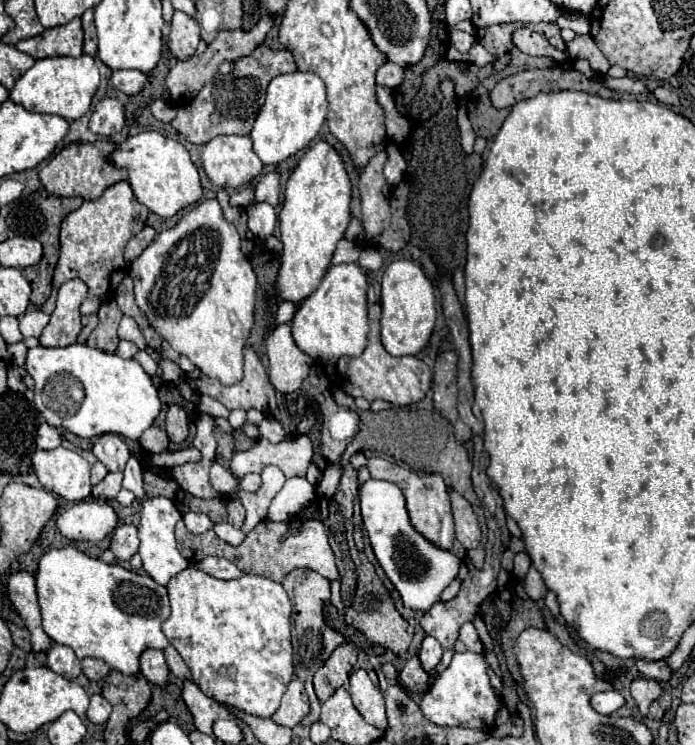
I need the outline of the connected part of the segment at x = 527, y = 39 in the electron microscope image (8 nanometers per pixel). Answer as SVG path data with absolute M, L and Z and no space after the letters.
M526 27L516 29L514 35L512 35L512 39L514 39L514 45L516 45L522 53L526 53L526 55L544 55L544 57L554 59L556 63L562 63L562 61L568 59L568 51L560 51L560 49L552 47L552 45L546 41L546 37L542 37L542 35L536 33L536 31L530 31L530 29L526 29Z

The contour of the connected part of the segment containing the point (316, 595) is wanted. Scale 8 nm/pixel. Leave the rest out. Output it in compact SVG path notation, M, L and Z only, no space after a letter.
M296 569L294 571L294 635L292 635L292 647L294 647L294 667L296 667L296 675L298 679L306 685L306 691L310 695L310 715L304 719L302 727L308 729L312 723L316 723L320 719L320 701L312 691L312 677L314 671L326 663L326 659L332 655L332 651L342 645L346 639L330 629L323 618L323 607L330 599L330 581L326 577L322 577L316 571L304 571L304 569Z

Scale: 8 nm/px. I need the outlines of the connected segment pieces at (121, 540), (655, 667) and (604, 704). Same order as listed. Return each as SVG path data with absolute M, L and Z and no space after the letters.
M120 525L120 527L116 527L116 531L112 535L110 551L116 555L116 559L128 561L138 551L138 545L140 545L140 539L138 539L136 527L134 525Z
M636 659L636 667L644 677L656 679L656 681L670 681L670 675L672 675L672 669L668 667L666 659L660 659L660 661Z
M612 689L612 691L604 691L604 693L592 695L590 703L592 703L592 707L594 707L598 713L602 713L602 715L612 715L612 713L618 711L626 701L624 701L624 697L622 697L618 691Z

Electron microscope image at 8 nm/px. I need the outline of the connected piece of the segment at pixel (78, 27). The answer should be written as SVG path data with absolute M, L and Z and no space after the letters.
M72 19L70 23L54 29L46 29L38 37L22 39L16 43L16 49L34 57L80 57L82 51L82 23L80 19Z

